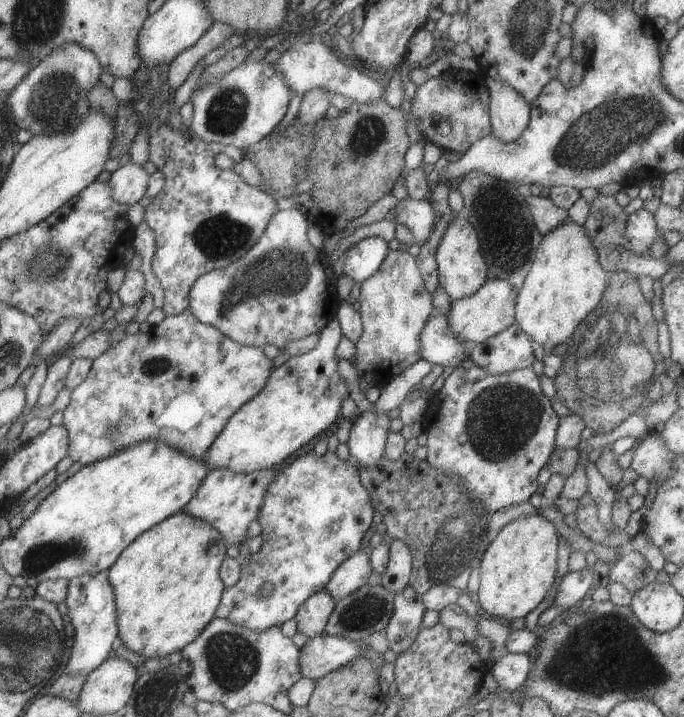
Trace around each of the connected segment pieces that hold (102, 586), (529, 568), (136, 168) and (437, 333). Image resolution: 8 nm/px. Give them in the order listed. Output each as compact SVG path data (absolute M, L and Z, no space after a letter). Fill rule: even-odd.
M107 571L94 575L81 575L68 580L67 594L64 598L68 616L74 628L74 641L65 673L69 675L89 674L97 668L115 646L118 636L114 594L107 578Z
M536 513L518 517L505 524L495 538L487 544L479 560L480 585L477 595L473 596L477 606L485 610L490 616L497 616L506 623L524 618L543 600L545 592L555 578L558 538L553 524Z
M127 162L113 171L106 183L113 200L129 207L143 198L148 177L141 166Z
M435 313L427 318L418 338L420 358L443 367L457 366L465 359L462 354L468 346L467 342L451 336L447 317Z

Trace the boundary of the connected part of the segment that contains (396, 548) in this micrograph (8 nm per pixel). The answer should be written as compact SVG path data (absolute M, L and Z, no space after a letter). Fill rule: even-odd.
M393 539L388 546L386 573L381 576L380 584L393 594L398 593L408 584L412 571L410 548L399 539Z

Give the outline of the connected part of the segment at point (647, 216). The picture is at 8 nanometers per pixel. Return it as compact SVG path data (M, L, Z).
M641 207L627 215L628 222L624 228L624 235L628 240L625 249L634 255L648 255L648 250L657 232L654 216Z

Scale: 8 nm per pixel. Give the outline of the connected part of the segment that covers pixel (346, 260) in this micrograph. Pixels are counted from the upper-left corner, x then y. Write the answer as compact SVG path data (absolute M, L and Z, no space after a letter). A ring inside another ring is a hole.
M365 237L343 253L342 274L354 282L371 276L388 254L387 243L380 237Z

